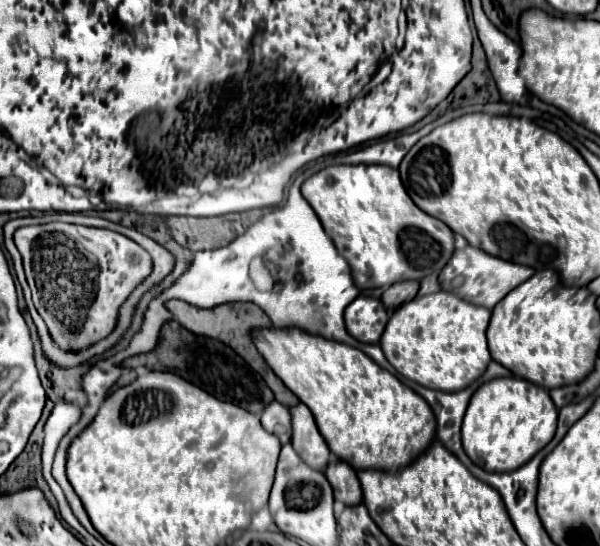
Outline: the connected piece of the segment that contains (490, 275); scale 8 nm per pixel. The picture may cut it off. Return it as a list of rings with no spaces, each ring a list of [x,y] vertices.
[[[456,234],[454,256],[440,274],[440,286],[442,290],[450,294],[458,294],[458,298],[464,298],[470,304],[492,310],[510,290],[514,290],[514,286],[520,286],[532,274],[534,274],[534,268],[490,256],[484,250],[470,246],[464,237]]]

